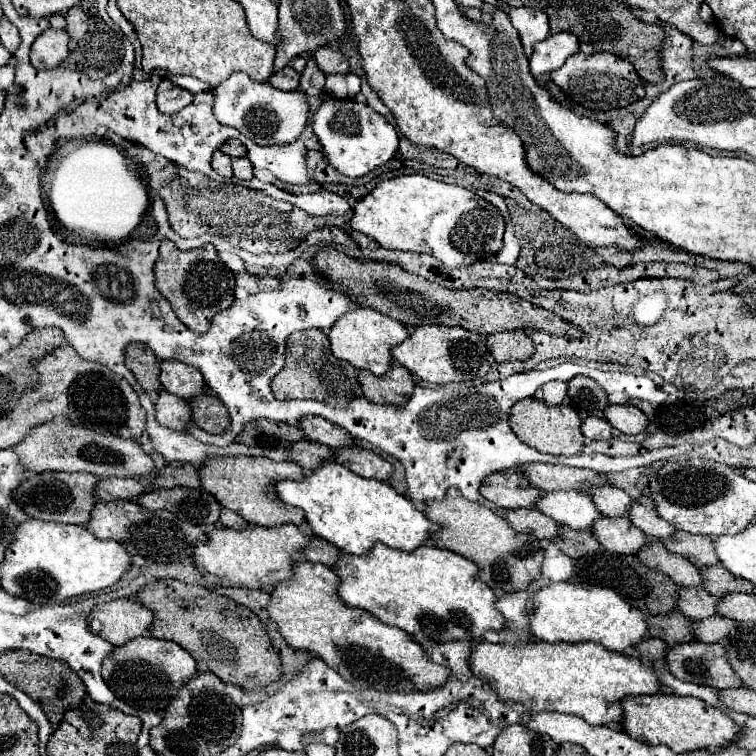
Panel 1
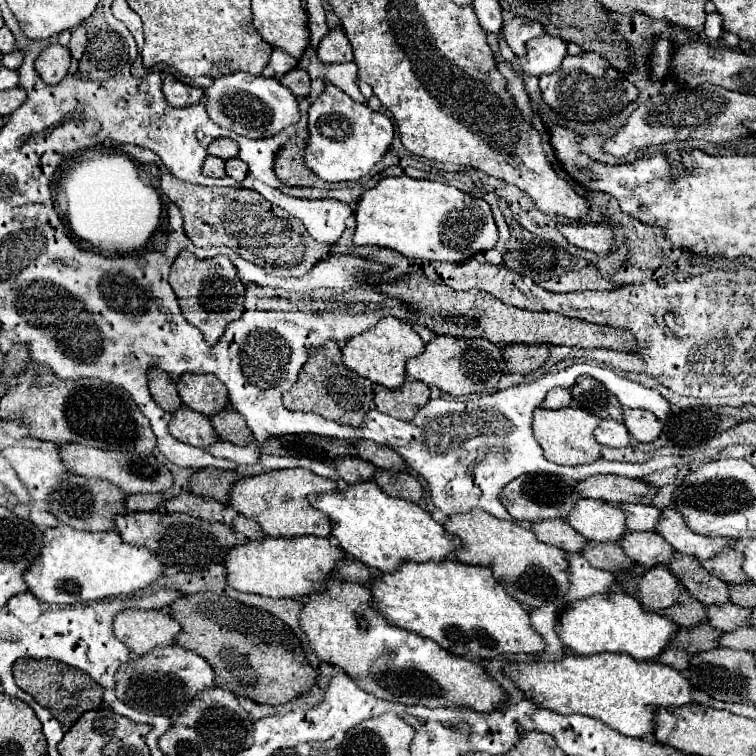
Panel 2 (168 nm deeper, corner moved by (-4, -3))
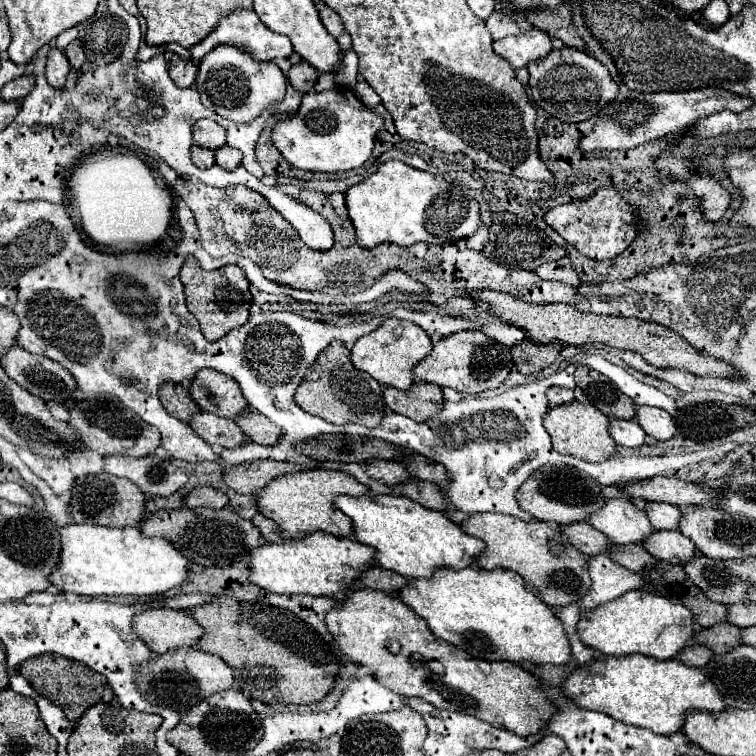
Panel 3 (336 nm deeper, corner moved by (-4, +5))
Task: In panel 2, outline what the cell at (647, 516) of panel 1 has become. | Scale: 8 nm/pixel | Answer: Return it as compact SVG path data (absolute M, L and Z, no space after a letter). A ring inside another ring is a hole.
M662 508L660 512L660 524L656 524L656 532L660 532L668 540L668 544L672 544L672 548L680 554L690 554L698 560L706 560L710 556L716 556L716 552L734 546L734 540L728 538L694 534L674 508Z

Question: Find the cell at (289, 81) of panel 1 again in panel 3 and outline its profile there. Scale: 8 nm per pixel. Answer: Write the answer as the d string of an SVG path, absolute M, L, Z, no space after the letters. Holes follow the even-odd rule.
M304 60L294 64L290 68L290 72L288 72L288 80L290 80L292 88L296 92L302 92L302 94L314 90L314 84L316 84L318 76L320 76L320 72L314 66L310 66L308 62L304 62Z

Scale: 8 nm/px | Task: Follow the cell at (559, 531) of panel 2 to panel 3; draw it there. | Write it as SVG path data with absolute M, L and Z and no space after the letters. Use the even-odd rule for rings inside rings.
M576 522L572 526L562 526L562 532L572 540L572 544L586 556L608 554L614 542L608 540L600 530L592 528L588 522Z

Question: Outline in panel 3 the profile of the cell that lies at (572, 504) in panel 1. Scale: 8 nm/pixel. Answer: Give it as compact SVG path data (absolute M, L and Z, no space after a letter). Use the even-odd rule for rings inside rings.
M626 498L608 500L588 522L604 532L614 544L642 544L654 532L646 512Z

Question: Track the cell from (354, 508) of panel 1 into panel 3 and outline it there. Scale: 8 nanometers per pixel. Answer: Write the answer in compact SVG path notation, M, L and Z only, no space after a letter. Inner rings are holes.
M338 496L336 508L354 520L356 540L376 548L376 564L404 578L432 578L438 568L468 568L484 550L482 540L462 532L442 512L428 510L404 496Z

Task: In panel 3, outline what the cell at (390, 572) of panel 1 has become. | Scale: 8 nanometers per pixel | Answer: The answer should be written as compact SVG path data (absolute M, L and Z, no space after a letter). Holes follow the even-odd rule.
M468 566L464 570L440 568L434 572L434 578L416 578L400 592L402 602L410 606L418 616L422 616L432 634L440 640L450 642L452 646L472 654L482 660L498 662L516 662L516 664L556 664L564 666L572 660L570 642L562 628L562 622L556 614L530 590L526 590L524 578L510 570L482 570L478 566Z

